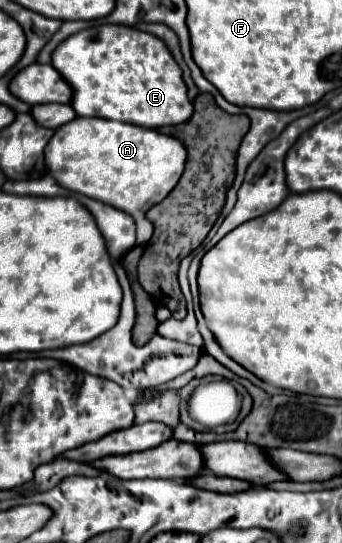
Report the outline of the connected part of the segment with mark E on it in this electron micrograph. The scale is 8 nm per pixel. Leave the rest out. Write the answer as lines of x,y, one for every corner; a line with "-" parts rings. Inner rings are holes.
98,25
68,37
52,55
52,65
74,89
72,109
78,117
102,117
156,129
192,117
188,87
170,49
156,35
126,25

